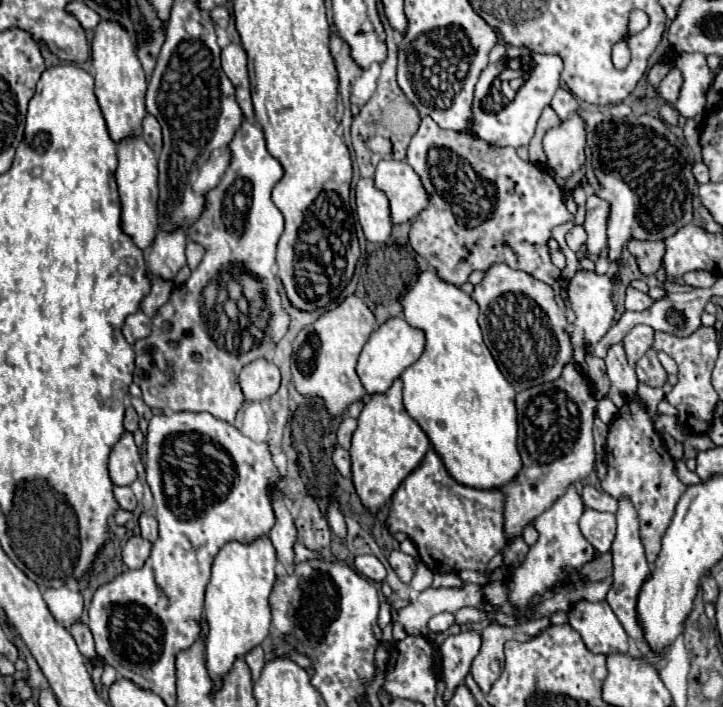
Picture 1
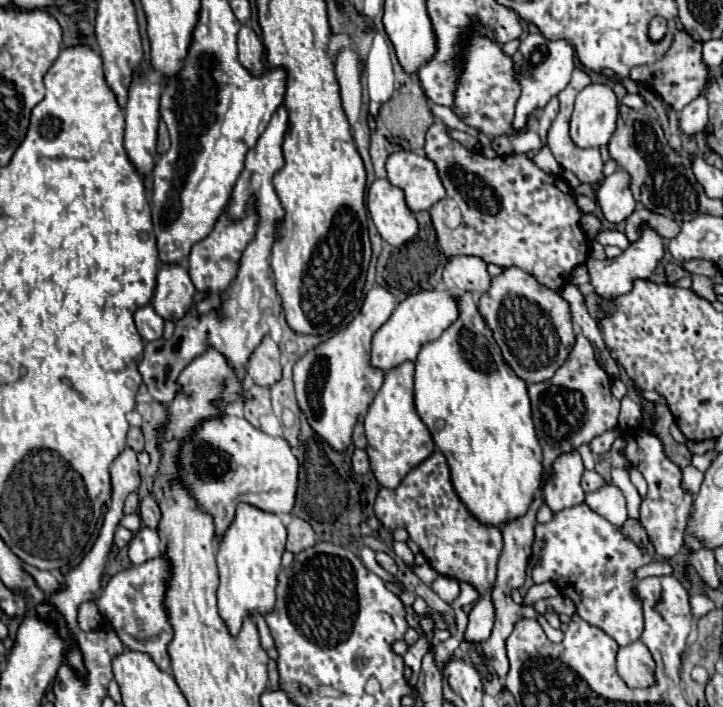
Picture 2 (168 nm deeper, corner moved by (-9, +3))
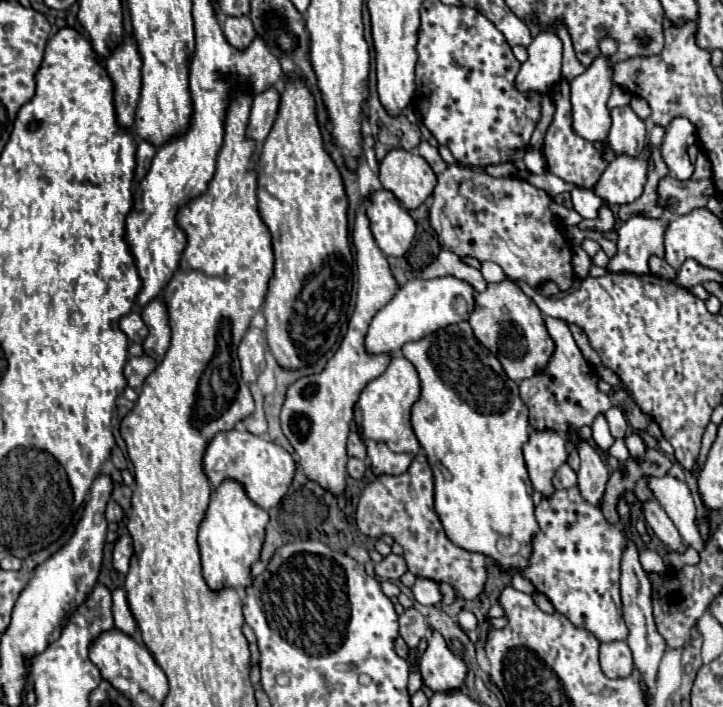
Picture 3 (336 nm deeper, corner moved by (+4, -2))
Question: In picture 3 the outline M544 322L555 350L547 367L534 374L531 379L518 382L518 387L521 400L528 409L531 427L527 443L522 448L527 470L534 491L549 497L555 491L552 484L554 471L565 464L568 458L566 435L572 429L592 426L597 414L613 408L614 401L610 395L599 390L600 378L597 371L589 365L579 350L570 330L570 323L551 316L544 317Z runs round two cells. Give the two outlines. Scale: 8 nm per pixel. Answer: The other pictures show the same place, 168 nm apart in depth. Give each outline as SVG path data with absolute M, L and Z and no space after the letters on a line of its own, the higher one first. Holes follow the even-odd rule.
M551 316L544 317L544 322L555 350L545 369L534 374L531 379L518 382L519 393L527 406L532 429L547 428L568 435L572 429L592 426L597 414L613 408L614 401L610 395L599 390L600 378L597 371L589 365L579 350L570 330L570 323Z
M531 428L522 449L534 491L549 497L555 491L552 484L554 471L568 458L566 435L547 428Z

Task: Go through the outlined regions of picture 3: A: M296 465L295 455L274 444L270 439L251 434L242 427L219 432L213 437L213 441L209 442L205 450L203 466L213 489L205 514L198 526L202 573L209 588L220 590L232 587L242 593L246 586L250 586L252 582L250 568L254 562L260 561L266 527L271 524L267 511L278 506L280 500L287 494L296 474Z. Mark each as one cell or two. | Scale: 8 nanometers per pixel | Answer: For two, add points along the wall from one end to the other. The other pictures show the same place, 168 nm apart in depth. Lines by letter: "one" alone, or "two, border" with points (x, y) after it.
A: two, border (213, 488), (225, 477), (232, 477), (242, 485), (248, 496), (266, 511)

